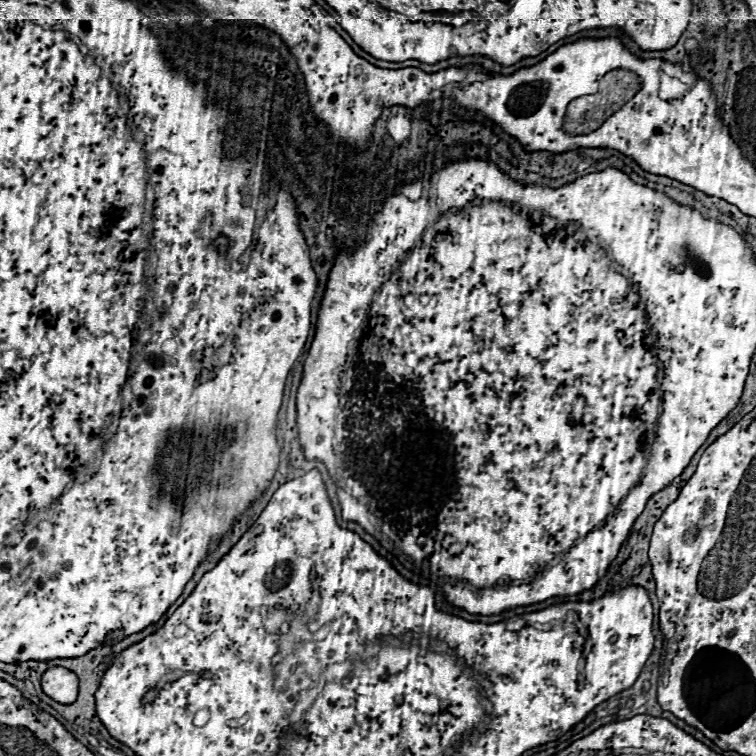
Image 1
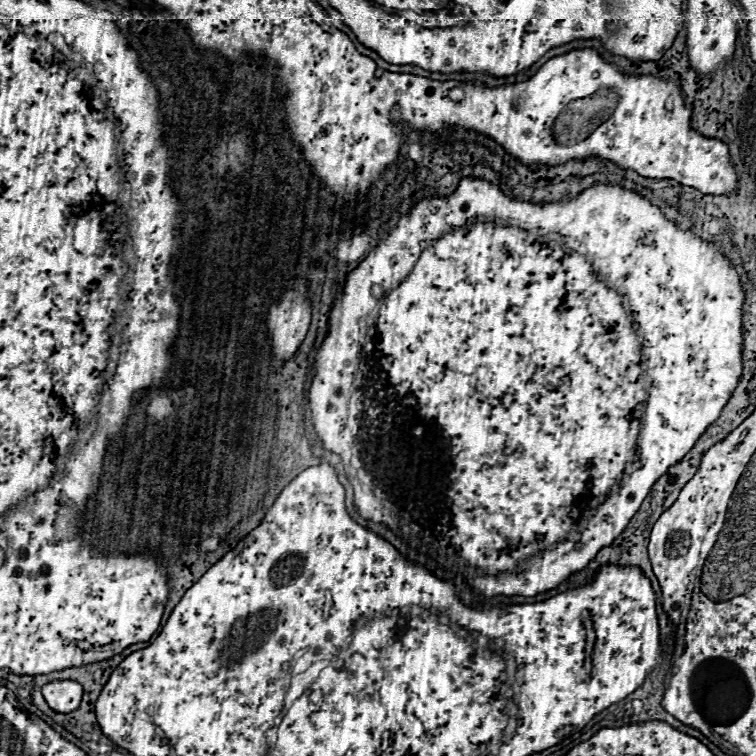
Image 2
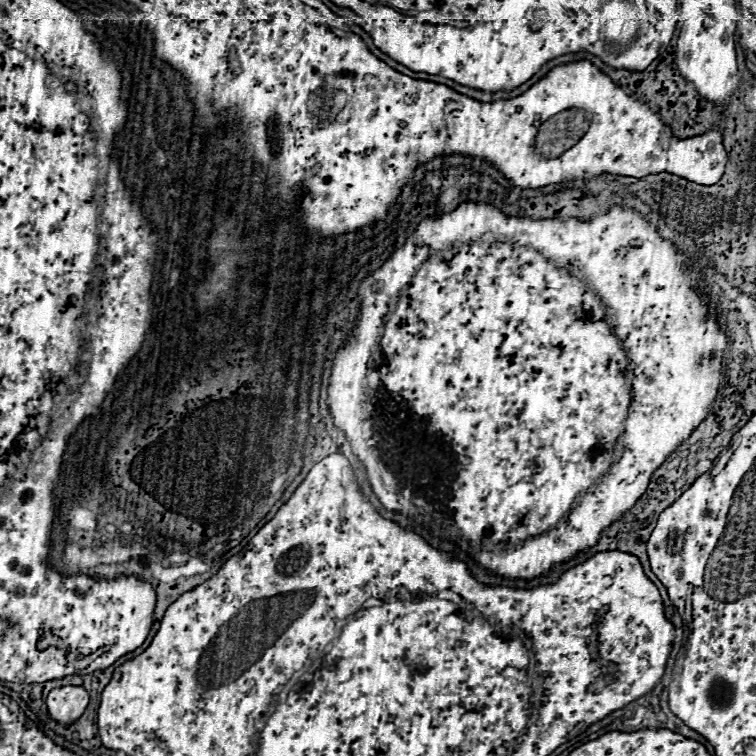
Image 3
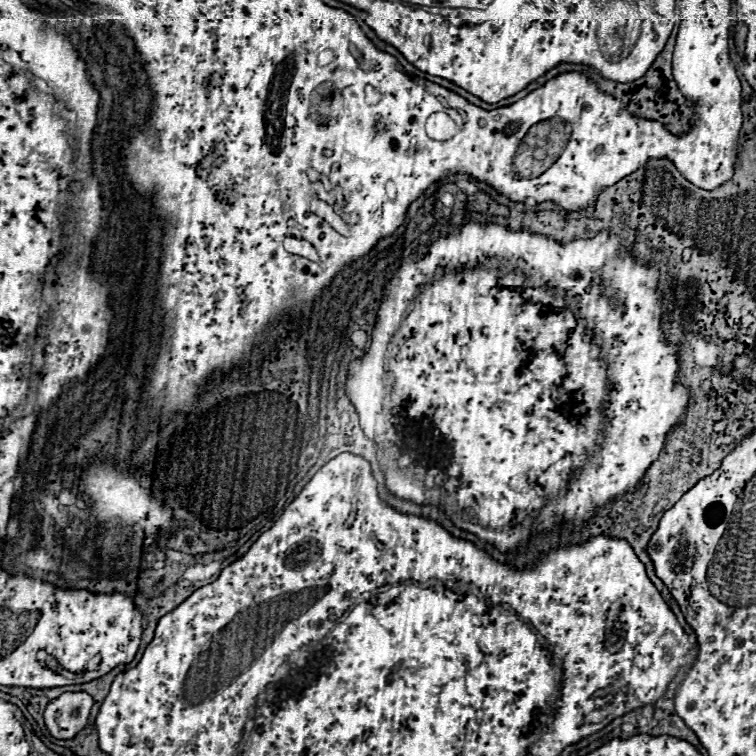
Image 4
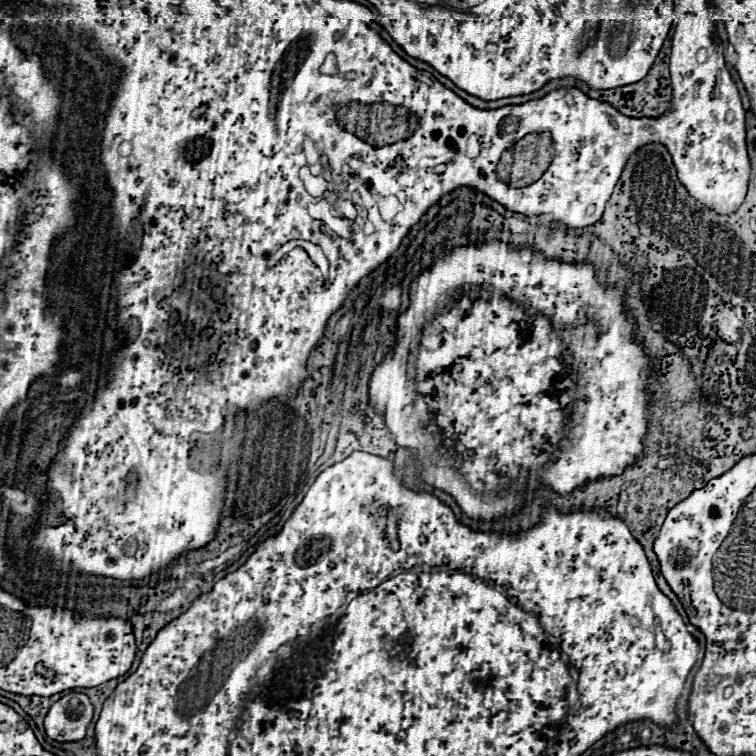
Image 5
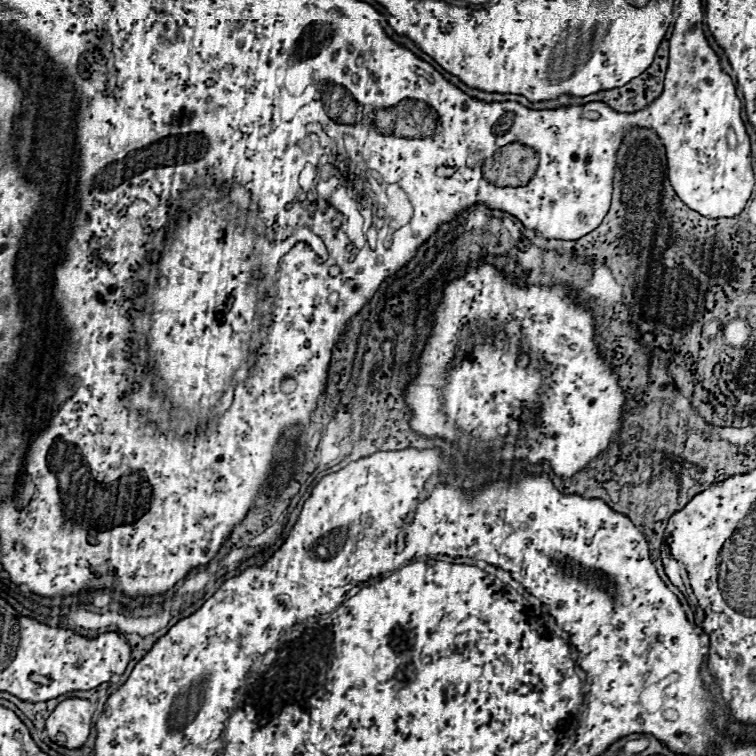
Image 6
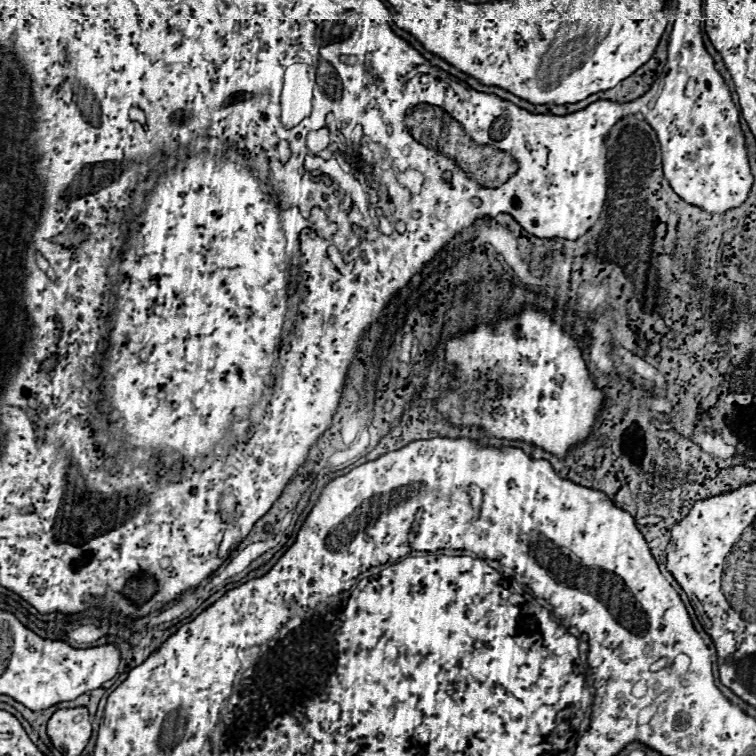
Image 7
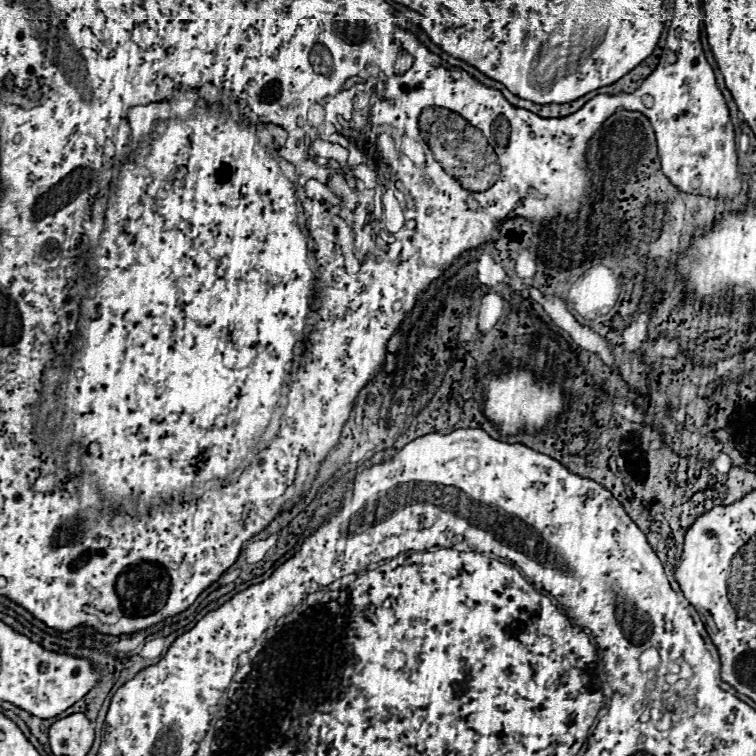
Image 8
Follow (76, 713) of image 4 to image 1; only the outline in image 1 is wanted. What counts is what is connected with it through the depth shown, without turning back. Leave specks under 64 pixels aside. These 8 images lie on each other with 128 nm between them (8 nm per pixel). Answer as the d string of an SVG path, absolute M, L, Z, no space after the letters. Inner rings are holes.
M50 668L42 676L42 690L60 704L72 704L78 696L78 678L66 668Z

